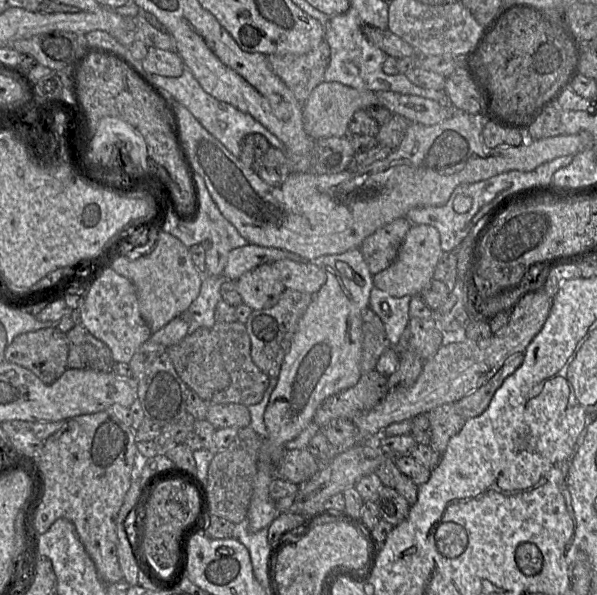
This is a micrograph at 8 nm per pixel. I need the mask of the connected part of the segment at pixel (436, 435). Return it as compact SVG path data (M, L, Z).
M453 402L440 405L426 415L431 429L429 446L443 454L449 440L461 431L467 419L457 411Z

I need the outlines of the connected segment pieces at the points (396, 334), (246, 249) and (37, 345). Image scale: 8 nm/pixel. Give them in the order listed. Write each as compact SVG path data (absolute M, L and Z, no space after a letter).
M373 286L370 293L369 307L382 320L386 336L392 346L397 346L409 322L409 303L411 295L393 297Z
M248 243L230 251L223 275L230 280L237 280L244 273L257 266L274 263L282 259L297 262L307 261L301 256L284 249L262 247Z
M56 327L19 334L6 347L4 359L34 373L43 383L52 384L68 368L66 334Z

